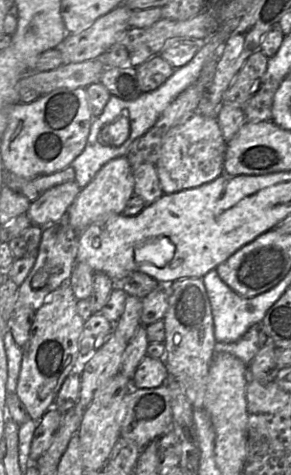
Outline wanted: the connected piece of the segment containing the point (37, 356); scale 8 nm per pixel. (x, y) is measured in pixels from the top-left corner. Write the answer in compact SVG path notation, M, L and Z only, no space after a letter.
M68 281L52 292L36 311L29 339L22 347L23 357L16 392L28 416L37 422L54 406L67 376L83 362L79 354L79 341L85 322L77 311L77 302Z

